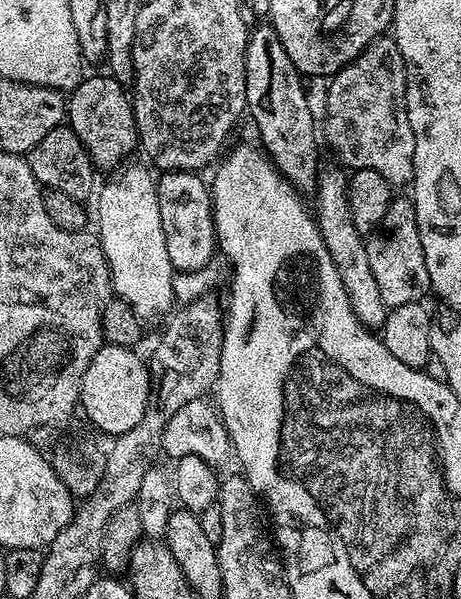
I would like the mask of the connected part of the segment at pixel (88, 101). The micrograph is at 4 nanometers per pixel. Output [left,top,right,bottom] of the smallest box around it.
[67,74,138,172]

